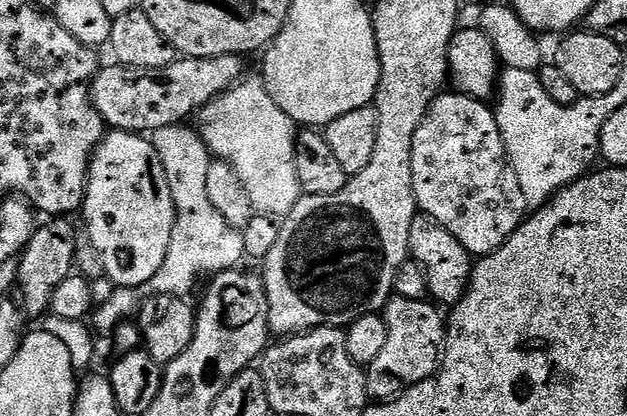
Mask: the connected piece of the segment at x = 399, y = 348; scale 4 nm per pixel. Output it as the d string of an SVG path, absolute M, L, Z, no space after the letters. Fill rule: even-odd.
M398 296L385 305L383 317L387 324L387 340L379 357L367 368L365 379L370 399L392 400L404 390L433 377L441 364L445 349L447 318L432 301L411 300Z

